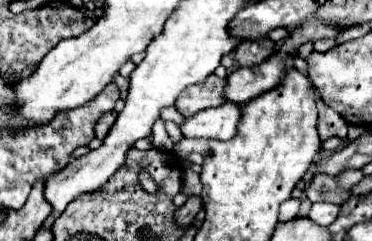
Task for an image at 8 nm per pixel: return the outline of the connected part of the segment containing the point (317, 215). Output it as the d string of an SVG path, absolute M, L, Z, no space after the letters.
M313 203L309 211L309 219L313 219L319 225L333 223L337 215L339 215L339 205L331 205L331 203Z

